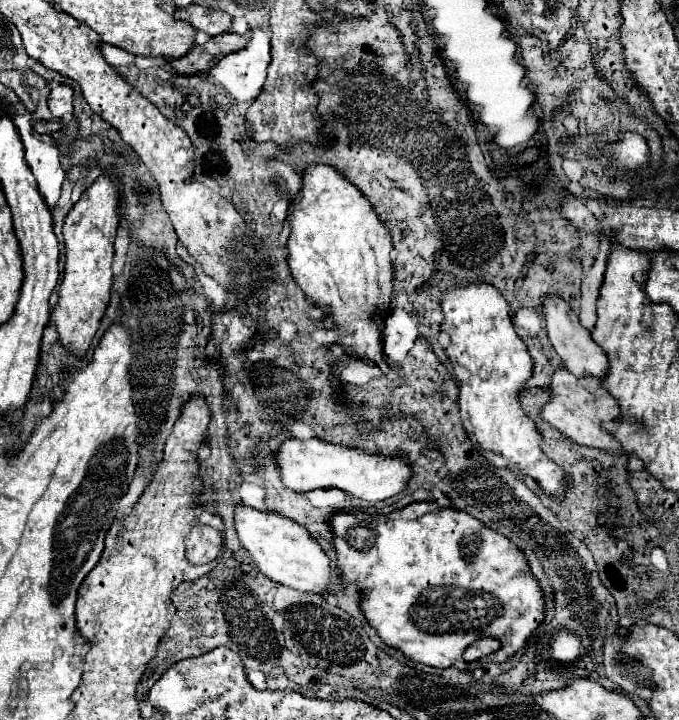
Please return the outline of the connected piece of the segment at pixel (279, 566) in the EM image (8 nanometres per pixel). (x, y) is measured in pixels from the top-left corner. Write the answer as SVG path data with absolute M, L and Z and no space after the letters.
M245 504L235 506L233 514L241 546L251 554L253 562L267 578L301 592L317 594L325 590L331 574L329 558L325 556L321 546L315 540L311 540L309 532L301 524L287 516L275 512L261 512Z

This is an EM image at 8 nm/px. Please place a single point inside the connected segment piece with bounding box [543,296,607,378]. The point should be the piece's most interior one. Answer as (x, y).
(581, 355)

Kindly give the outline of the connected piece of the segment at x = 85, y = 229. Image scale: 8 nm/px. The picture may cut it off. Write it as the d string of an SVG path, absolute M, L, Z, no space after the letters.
M101 176L83 192L81 200L65 218L65 276L59 286L59 302L51 310L51 318L55 320L55 330L59 334L59 344L77 358L83 358L89 350L109 302L113 242L117 226L117 188L109 176Z

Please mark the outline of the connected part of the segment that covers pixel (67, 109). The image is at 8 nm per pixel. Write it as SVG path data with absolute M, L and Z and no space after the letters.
M67 84L55 86L51 90L47 102L49 102L49 110L55 118L63 118L65 114L71 116L71 112L73 112L73 88Z

